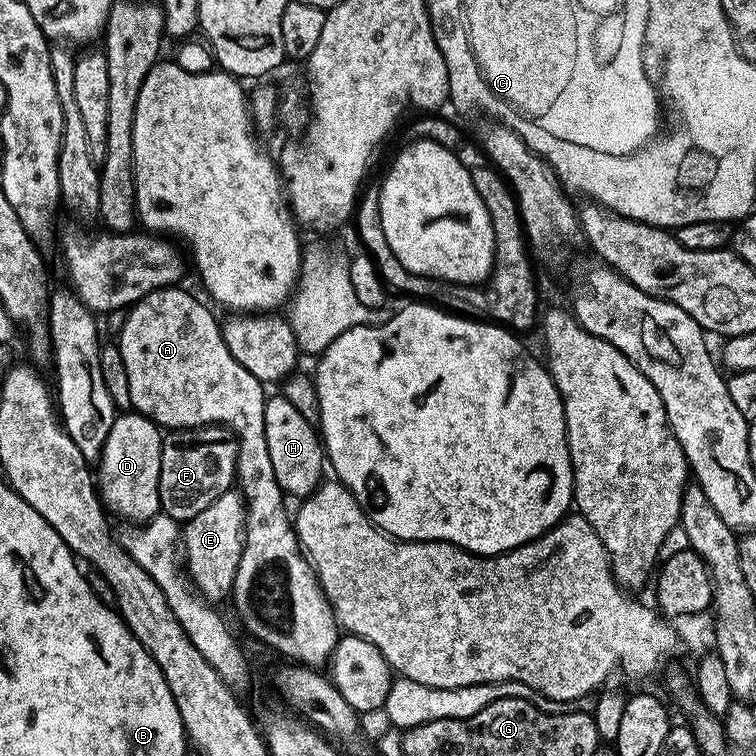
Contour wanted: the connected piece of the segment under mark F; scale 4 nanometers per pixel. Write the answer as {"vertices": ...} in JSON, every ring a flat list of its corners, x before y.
{"vertices":[[223,424,169,431,161,446,160,512,177,522,187,522,194,514,202,514,210,502,222,498,233,487,239,449,236,435]]}

